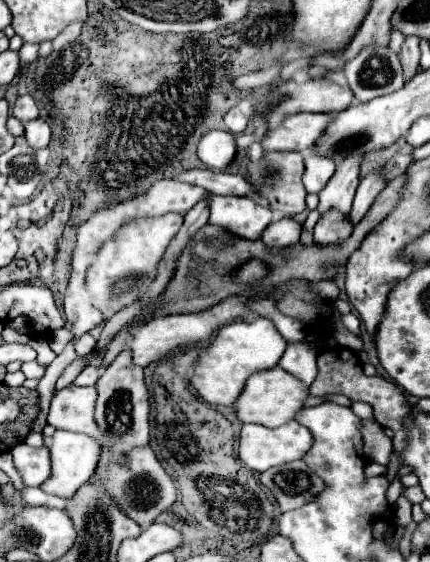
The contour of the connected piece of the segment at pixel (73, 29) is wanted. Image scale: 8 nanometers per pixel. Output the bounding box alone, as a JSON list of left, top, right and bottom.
[54,22,82,50]

